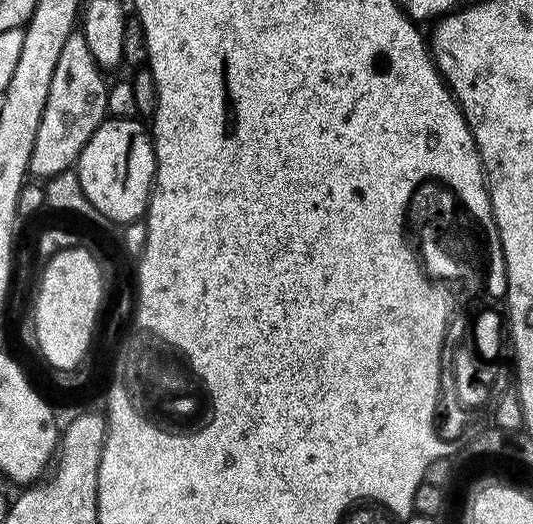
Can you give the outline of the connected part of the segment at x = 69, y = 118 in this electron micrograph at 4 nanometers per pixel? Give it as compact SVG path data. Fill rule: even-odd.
M72 33L58 55L58 65L50 80L50 96L46 96L46 108L38 124L38 136L28 165L33 179L47 180L75 167L81 152L108 114L109 83L104 82L103 77L94 56L90 56L90 44L86 44L84 33Z

